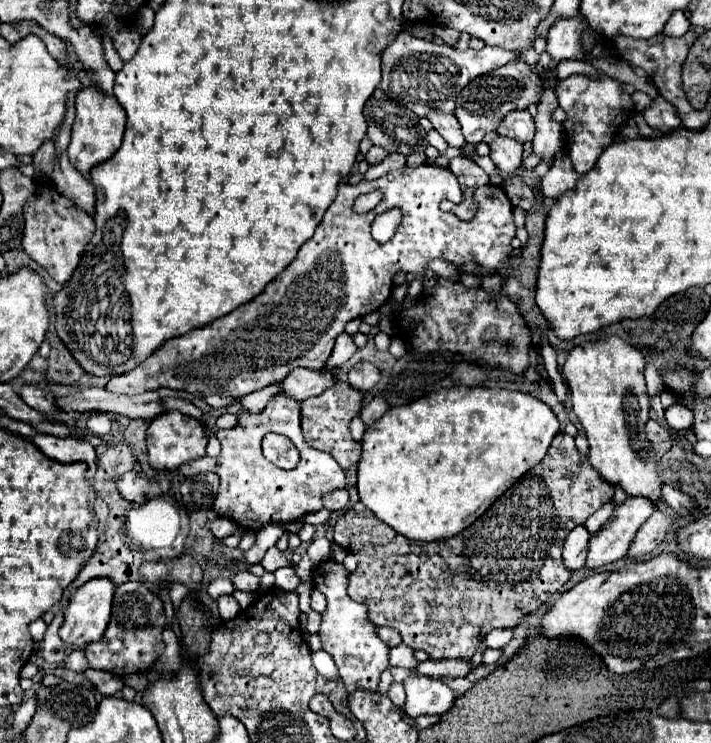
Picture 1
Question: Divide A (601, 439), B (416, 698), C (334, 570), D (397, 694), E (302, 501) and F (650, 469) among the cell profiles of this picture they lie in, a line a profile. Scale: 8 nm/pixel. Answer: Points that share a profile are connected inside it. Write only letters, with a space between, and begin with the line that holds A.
A F
B
C
D
E

